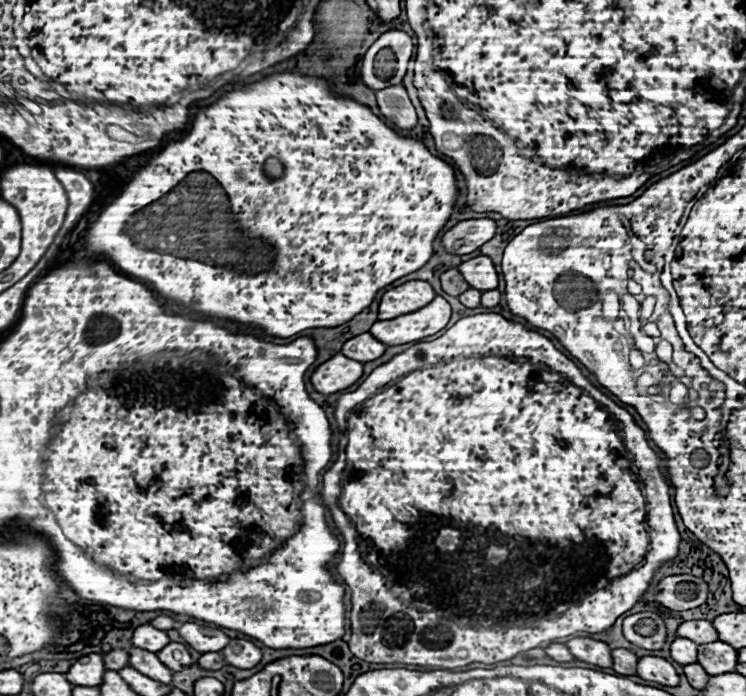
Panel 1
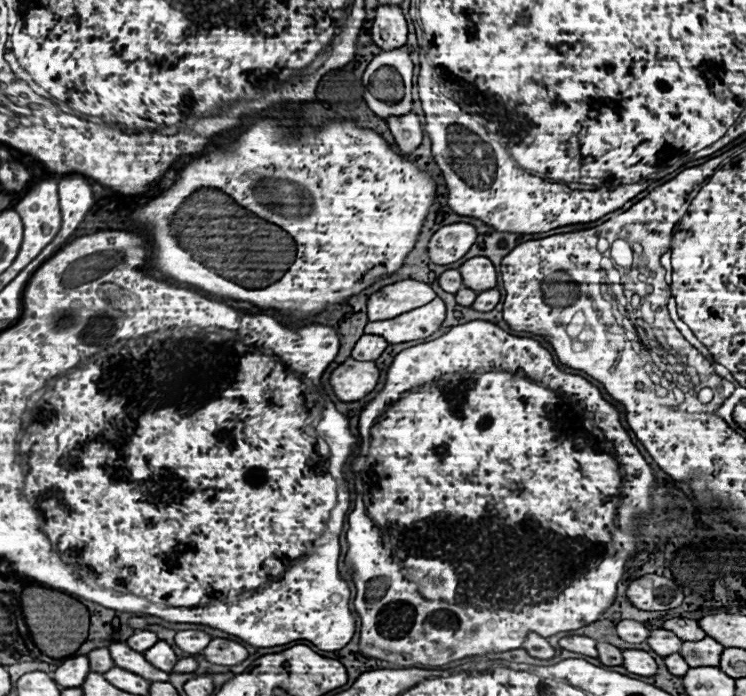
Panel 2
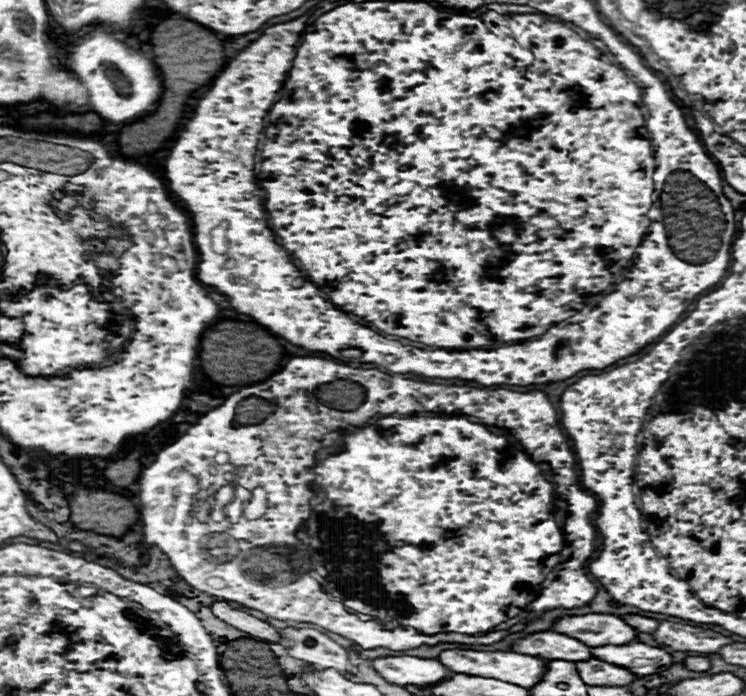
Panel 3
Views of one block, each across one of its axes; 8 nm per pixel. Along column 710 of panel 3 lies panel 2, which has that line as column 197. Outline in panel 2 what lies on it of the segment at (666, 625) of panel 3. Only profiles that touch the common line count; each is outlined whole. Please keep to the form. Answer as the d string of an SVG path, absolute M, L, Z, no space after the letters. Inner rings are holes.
M182 630L182 632L176 632L174 636L174 642L180 650L188 652L188 654L200 654L202 648L206 648L206 644L210 642L210 634L206 632L200 632L200 630Z

